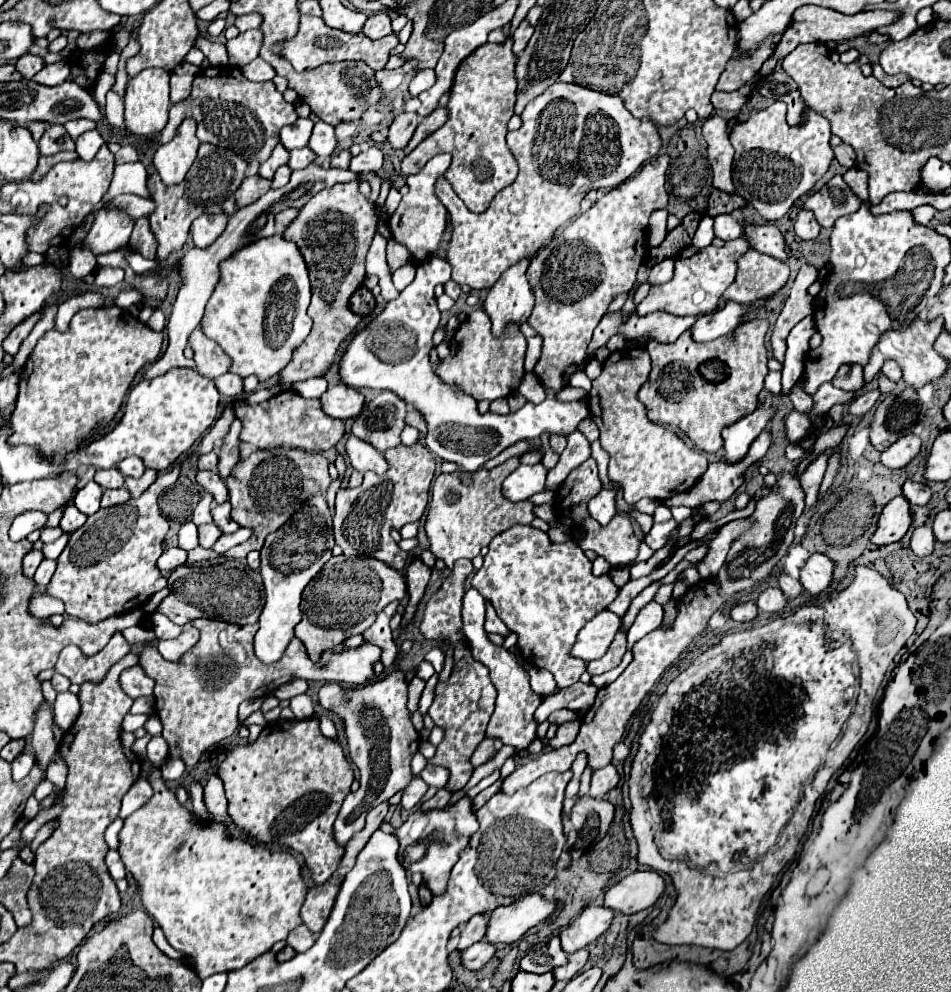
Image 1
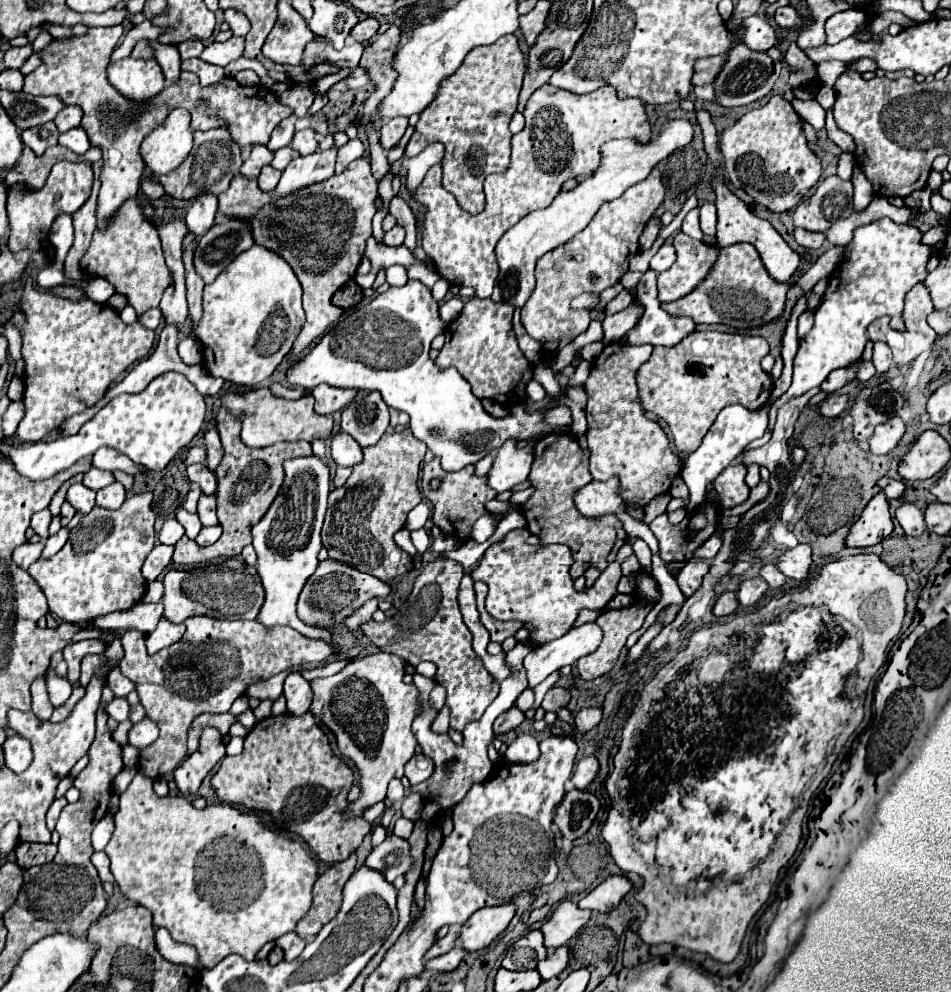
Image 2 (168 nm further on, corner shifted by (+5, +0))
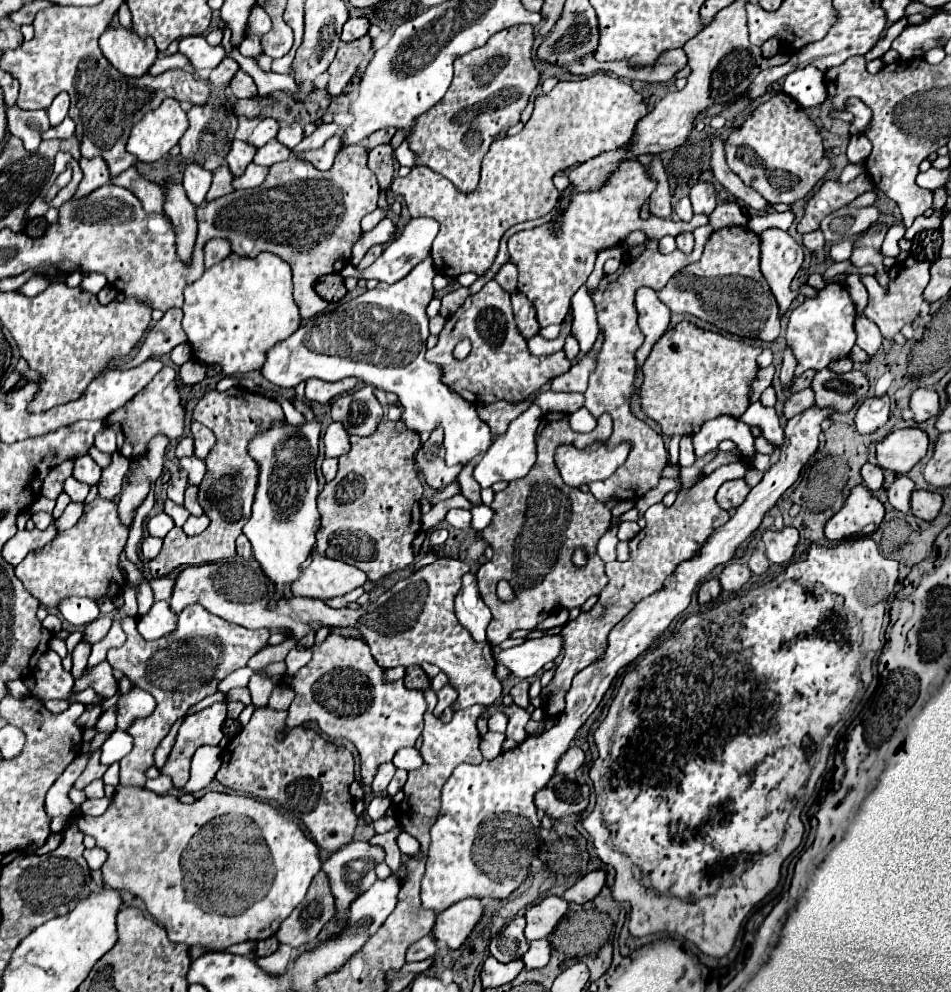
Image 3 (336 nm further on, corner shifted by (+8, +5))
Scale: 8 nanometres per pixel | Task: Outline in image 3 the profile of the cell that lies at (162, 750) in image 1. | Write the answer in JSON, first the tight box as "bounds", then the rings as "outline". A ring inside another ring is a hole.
{"bounds":[116,687,156,731],"outline":[[[132,687],[128,693],[122,693],[116,701],[116,727],[126,731],[134,719],[148,717],[156,707],[156,701],[142,691],[140,687]]]}

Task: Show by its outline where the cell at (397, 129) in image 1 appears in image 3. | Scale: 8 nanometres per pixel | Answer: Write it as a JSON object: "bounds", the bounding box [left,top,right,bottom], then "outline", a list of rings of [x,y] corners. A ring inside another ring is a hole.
{"bounds":[368,127,394,149],"outline":[[[388,127],[388,129],[382,129],[382,131],[376,131],[374,135],[368,137],[368,147],[374,149],[376,145],[384,145],[384,143],[390,143],[392,137],[394,137],[394,127]]]}

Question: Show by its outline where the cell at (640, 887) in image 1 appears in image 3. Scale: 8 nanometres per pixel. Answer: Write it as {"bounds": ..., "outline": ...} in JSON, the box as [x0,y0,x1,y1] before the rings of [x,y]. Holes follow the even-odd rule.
{"bounds":[564,869,606,903],"outline":[[[602,869],[586,873],[582,879],[578,879],[566,893],[564,899],[566,901],[574,901],[574,903],[586,903],[590,901],[594,895],[600,893],[600,889],[606,883],[606,873]]]}

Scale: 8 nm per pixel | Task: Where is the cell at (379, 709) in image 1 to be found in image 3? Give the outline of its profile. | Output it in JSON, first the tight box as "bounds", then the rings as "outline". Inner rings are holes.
{"bounds":[282,633,426,785],"outline":[[[330,633],[314,647],[308,665],[294,675],[286,673],[282,677],[282,685],[292,687],[296,693],[288,707],[286,725],[300,727],[312,721],[322,733],[352,741],[360,753],[364,785],[372,783],[378,765],[392,761],[398,749],[414,747],[424,725],[422,715],[426,711],[426,701],[422,691],[406,689],[402,679],[384,683],[382,675],[384,669],[378,667],[362,639]]]}

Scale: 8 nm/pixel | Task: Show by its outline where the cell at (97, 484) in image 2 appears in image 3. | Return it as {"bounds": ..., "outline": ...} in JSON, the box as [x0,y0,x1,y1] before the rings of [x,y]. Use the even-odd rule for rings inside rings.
{"bounds":[72,455,102,485],"outline":[[[88,455],[78,457],[78,459],[74,461],[74,473],[72,473],[72,477],[78,479],[78,481],[82,481],[82,483],[88,483],[88,485],[98,483],[100,473],[102,473],[102,469],[100,469],[98,463],[96,463],[92,457],[88,457]]]}

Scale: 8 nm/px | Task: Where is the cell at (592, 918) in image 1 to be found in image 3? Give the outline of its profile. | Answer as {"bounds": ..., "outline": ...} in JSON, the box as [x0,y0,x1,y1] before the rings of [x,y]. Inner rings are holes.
{"bounds":[524,895,568,941],"outline":[[[548,895],[540,903],[528,907],[524,913],[526,939],[528,941],[546,939],[554,931],[558,921],[564,917],[566,909],[568,909],[568,901],[564,901],[562,897],[556,897],[556,895]]]}

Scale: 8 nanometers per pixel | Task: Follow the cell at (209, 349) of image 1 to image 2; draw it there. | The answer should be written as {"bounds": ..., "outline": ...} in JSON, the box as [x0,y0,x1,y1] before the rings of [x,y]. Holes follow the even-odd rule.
{"bounds":[183,234,205,336],"outline":[[[187,234],[185,254],[183,254],[185,280],[187,280],[187,304],[189,304],[189,318],[191,318],[191,336],[195,336],[195,326],[201,320],[201,312],[203,312],[201,298],[203,298],[203,286],[205,286],[203,280],[193,270],[193,240],[195,240],[195,236]]]}

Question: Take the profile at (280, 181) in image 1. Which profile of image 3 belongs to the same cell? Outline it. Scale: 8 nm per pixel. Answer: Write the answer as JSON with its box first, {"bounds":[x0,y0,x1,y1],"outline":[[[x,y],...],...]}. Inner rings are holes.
{"bounds":[234,163,268,189],"outline":[[[250,163],[242,175],[234,177],[234,189],[250,189],[250,187],[258,187],[258,185],[264,181],[266,173],[268,173],[266,167],[260,167],[260,165]]]}

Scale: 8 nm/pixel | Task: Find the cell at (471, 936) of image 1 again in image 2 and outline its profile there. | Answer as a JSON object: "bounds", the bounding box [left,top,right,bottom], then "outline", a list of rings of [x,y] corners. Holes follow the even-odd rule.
{"bounds":[425,932,457,958],"outline":[[[449,932],[445,938],[441,938],[441,940],[437,940],[437,944],[427,952],[427,956],[425,958],[435,958],[435,956],[441,956],[441,954],[447,954],[453,946],[455,946],[455,942],[457,942],[457,932]]]}

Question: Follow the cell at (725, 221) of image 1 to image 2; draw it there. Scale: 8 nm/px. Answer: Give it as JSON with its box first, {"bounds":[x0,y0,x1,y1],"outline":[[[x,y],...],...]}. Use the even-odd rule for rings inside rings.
{"bounds":[701,204,717,236],"outline":[[[703,204],[701,208],[701,230],[707,236],[715,236],[717,232],[717,208],[715,204]]]}

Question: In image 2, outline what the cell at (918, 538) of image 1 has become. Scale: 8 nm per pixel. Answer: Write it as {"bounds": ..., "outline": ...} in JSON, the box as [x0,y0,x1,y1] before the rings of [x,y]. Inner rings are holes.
{"bounds":[895,504,927,538],"outline":[[[903,504],[901,508],[897,508],[895,518],[901,524],[905,536],[919,538],[927,530],[925,520],[923,520],[923,512],[917,506],[913,506],[913,504]]]}

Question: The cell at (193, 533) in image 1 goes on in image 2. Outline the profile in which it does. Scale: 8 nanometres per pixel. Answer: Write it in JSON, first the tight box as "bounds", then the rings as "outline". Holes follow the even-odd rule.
{"bounds":[157,518,185,546],"outline":[[[169,518],[169,520],[165,520],[161,532],[157,534],[157,540],[159,540],[161,544],[175,546],[177,540],[181,540],[181,536],[185,536],[185,530],[181,528],[181,524],[179,524],[175,518]]]}

